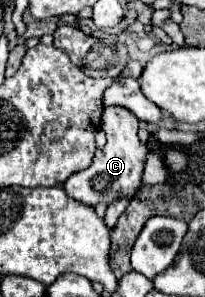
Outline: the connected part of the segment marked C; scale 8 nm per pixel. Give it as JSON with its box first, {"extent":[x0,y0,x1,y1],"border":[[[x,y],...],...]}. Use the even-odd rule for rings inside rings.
{"extent":[63,106,149,208],"border":[[[121,106],[105,108],[101,118],[101,130],[107,134],[107,144],[95,152],[93,164],[87,170],[69,176],[69,180],[63,184],[67,196],[91,208],[95,208],[97,204],[111,204],[117,198],[135,196],[143,184],[143,168],[149,154],[147,144],[143,144],[137,136],[137,126],[139,126],[137,116],[133,116],[127,108]]]}

